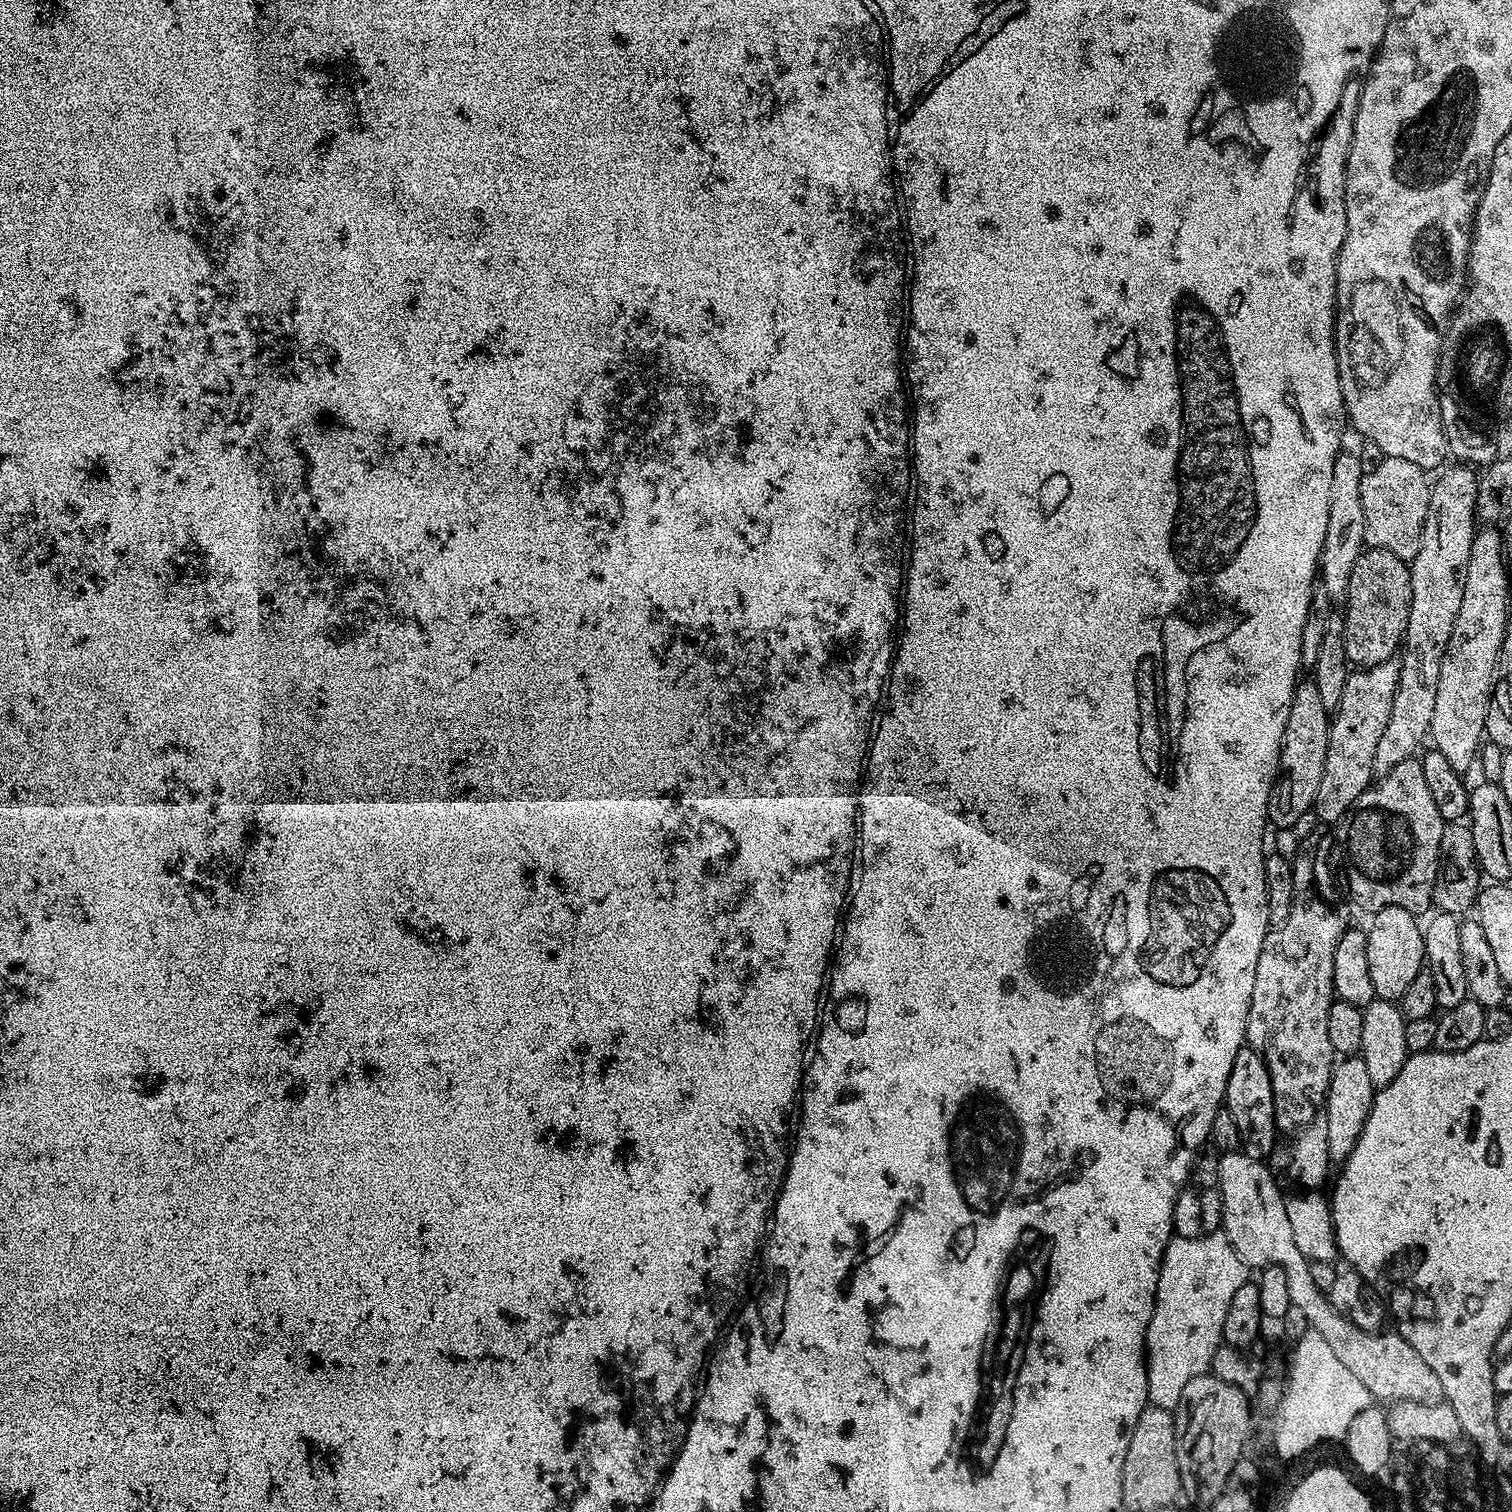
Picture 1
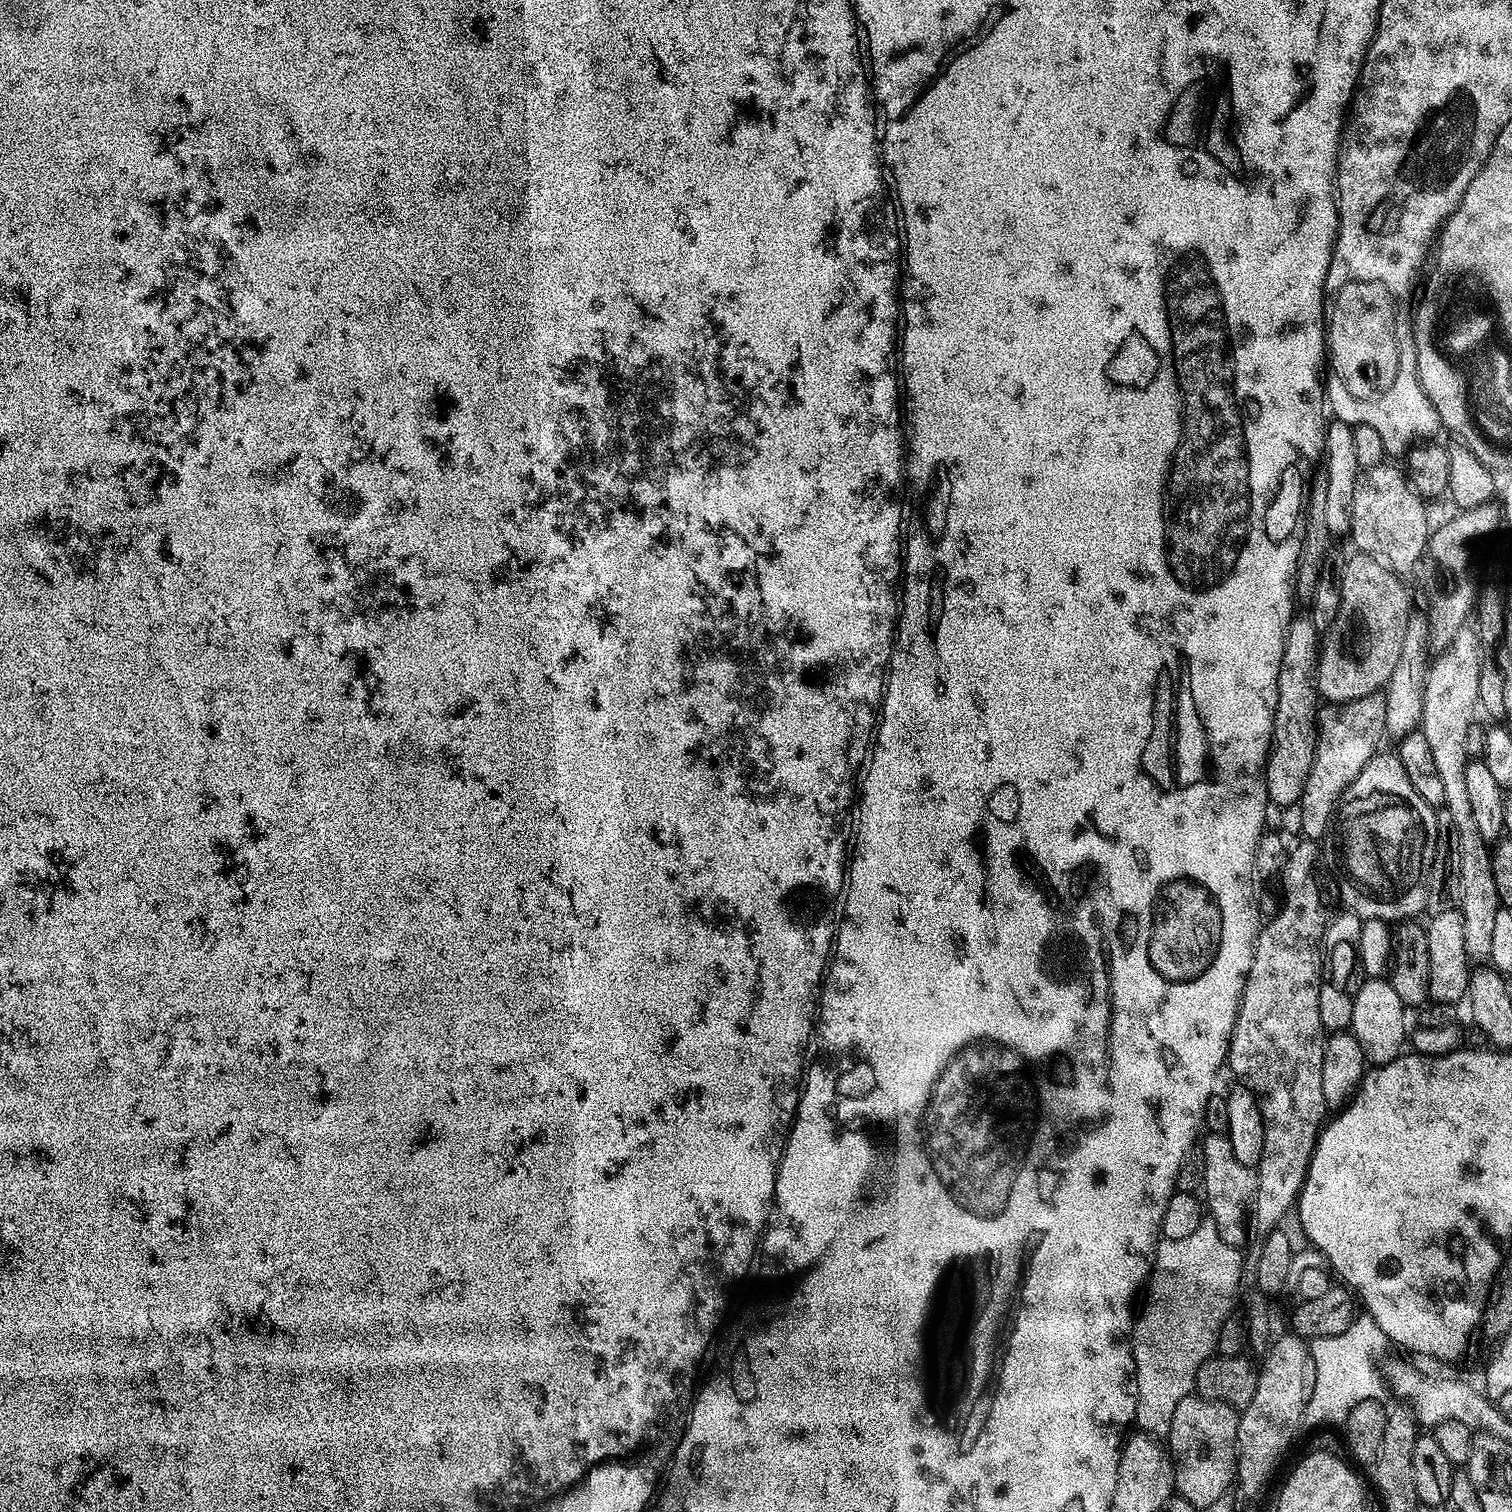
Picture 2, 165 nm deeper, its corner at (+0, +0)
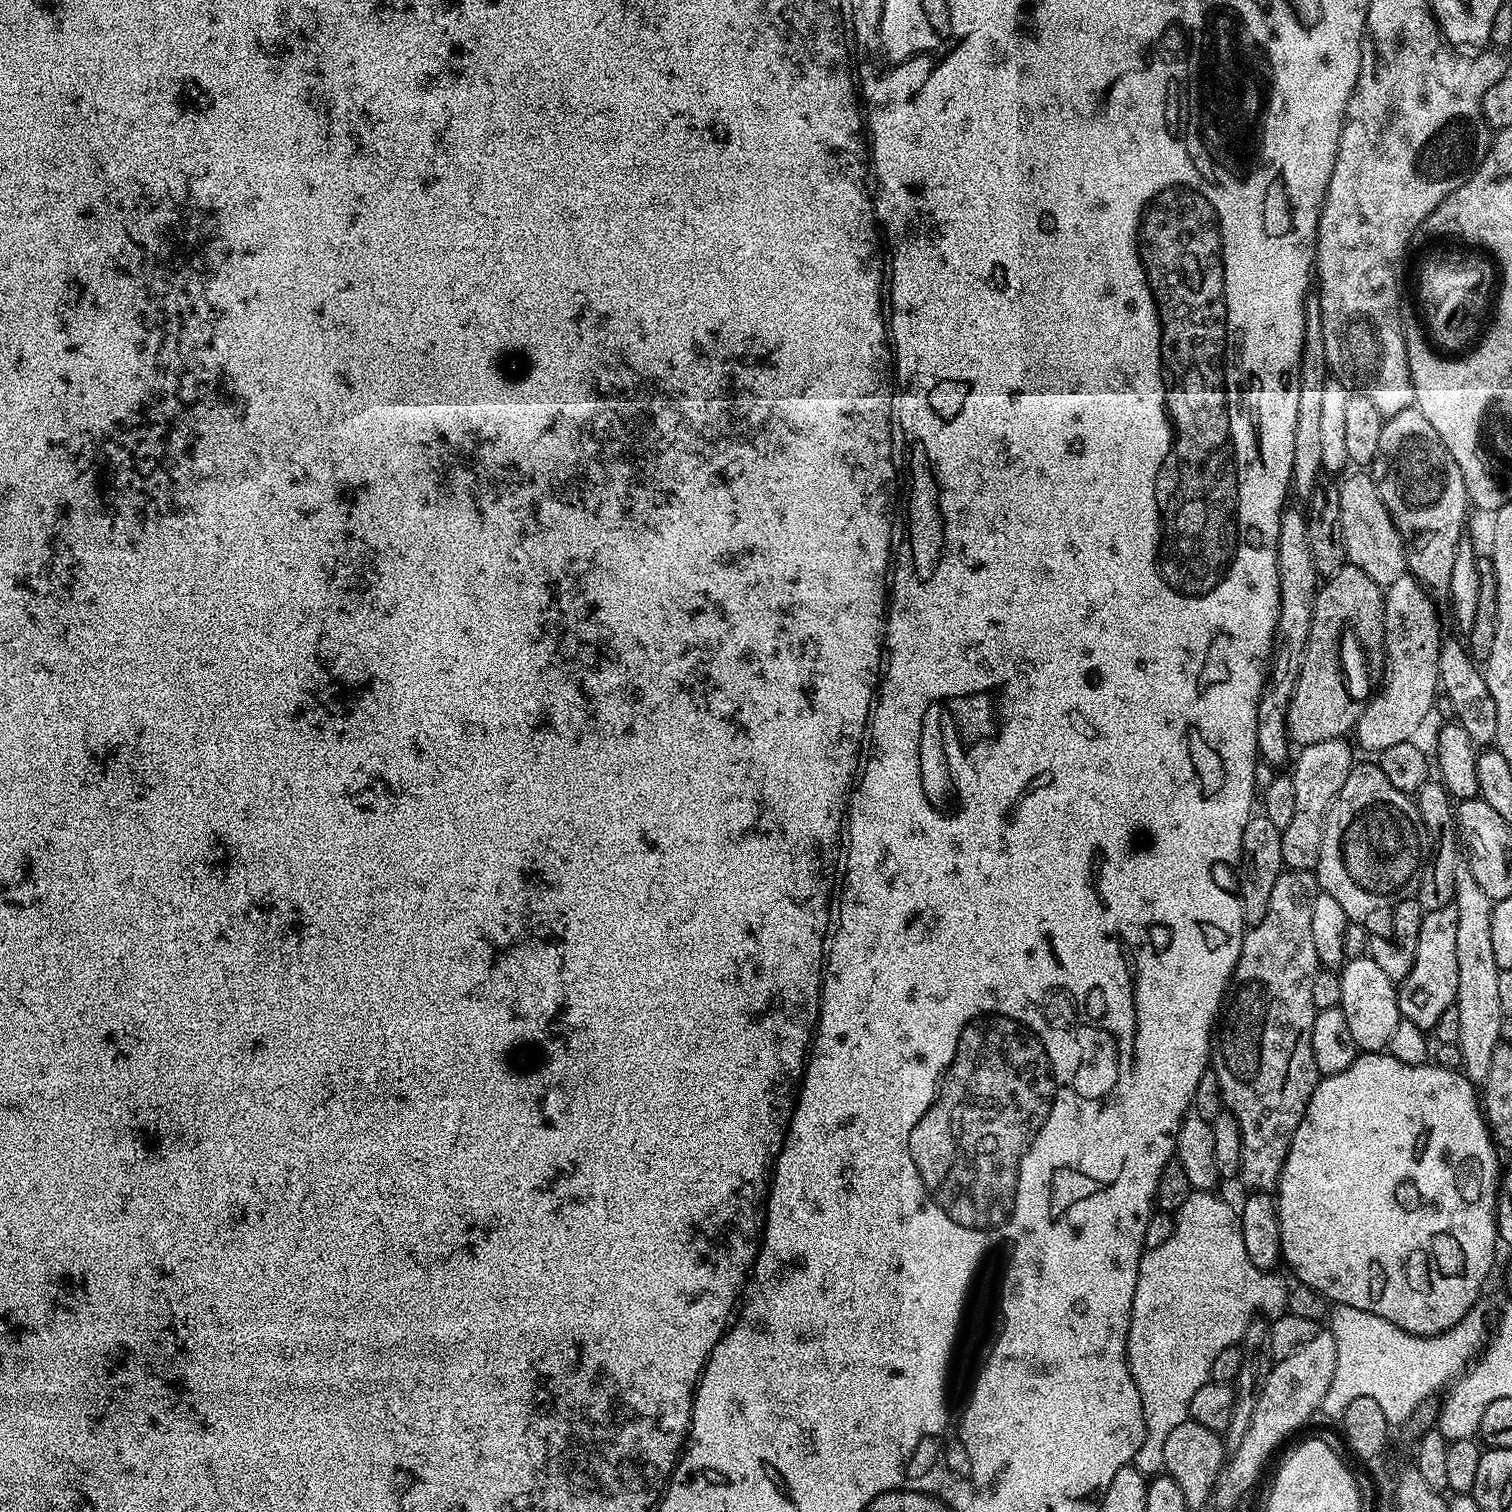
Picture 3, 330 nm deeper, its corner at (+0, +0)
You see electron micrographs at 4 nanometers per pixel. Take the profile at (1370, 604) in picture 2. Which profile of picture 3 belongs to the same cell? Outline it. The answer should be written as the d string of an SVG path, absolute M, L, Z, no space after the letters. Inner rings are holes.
M1345 564L1338 574L1327 577L1319 585L1316 601L1314 602L1314 614L1310 622L1310 638L1304 651L1304 661L1300 667L1300 673L1296 679L1296 685L1292 691L1292 701L1288 707L1288 735L1291 743L1296 746L1313 744L1314 742L1326 742L1330 738L1344 738L1356 727L1356 719L1360 717L1362 708L1352 701L1348 688L1344 685L1344 676L1340 673L1340 635L1344 627L1349 624L1364 656L1368 659L1368 668L1376 674L1384 671L1384 593L1381 585L1370 578L1370 574L1362 574L1353 564Z

